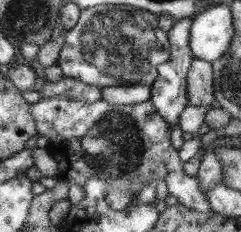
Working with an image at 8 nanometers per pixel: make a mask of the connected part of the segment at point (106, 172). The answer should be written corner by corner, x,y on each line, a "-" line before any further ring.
65,94
50,98
41,98
32,105
33,116
37,122
37,133
48,139
47,151
57,163
56,179
60,182
75,184
83,190
91,179
101,179
108,183
107,204
116,211
127,210
132,203
132,195
149,182
164,179
168,194
174,196
183,207
189,207
198,213
212,213
213,209
202,192
196,176
190,177
183,171
183,162
179,159
179,150
171,145
169,122
157,111
152,100
135,105
113,105
101,99
87,103

